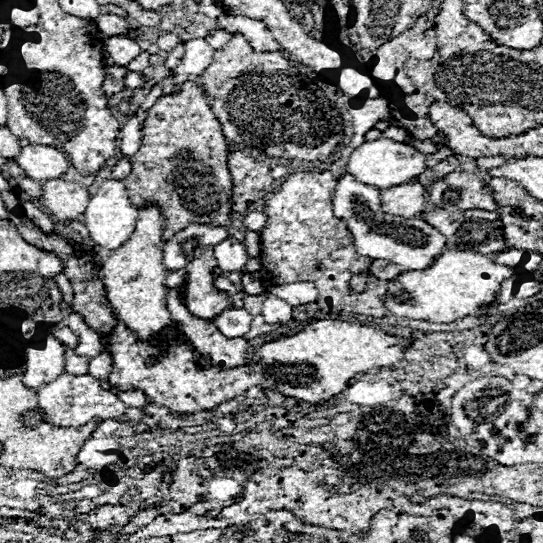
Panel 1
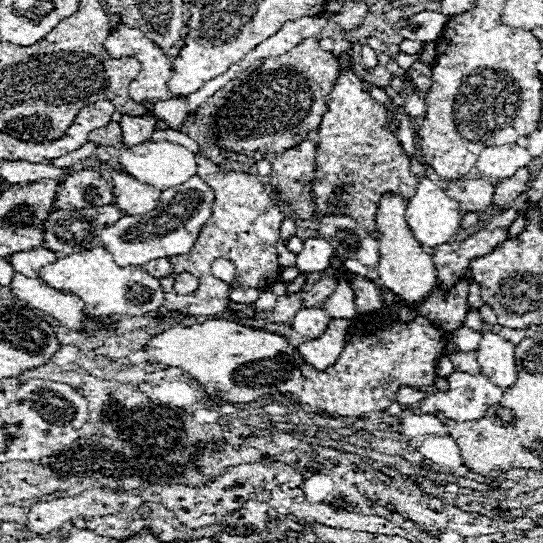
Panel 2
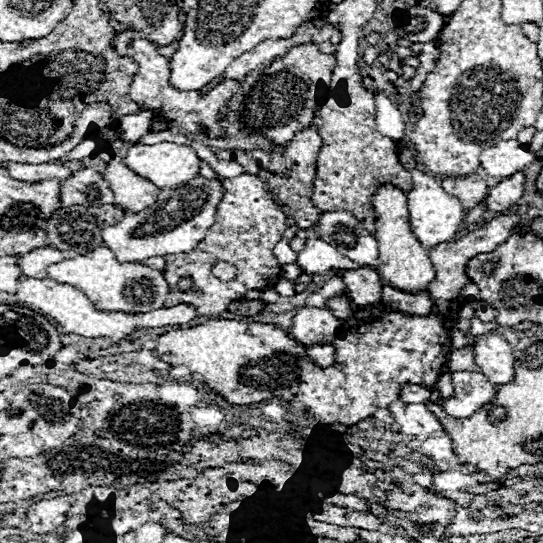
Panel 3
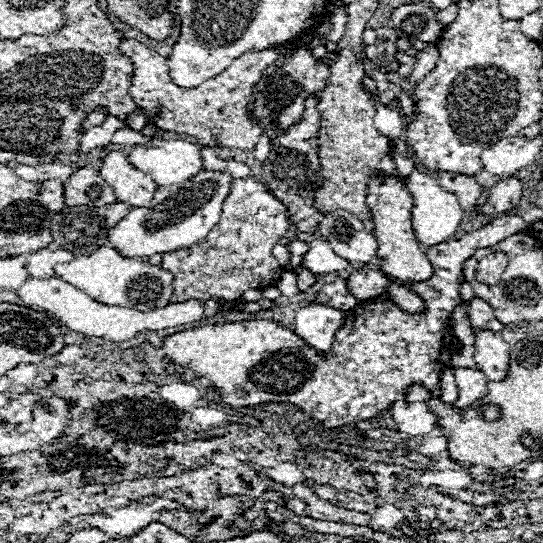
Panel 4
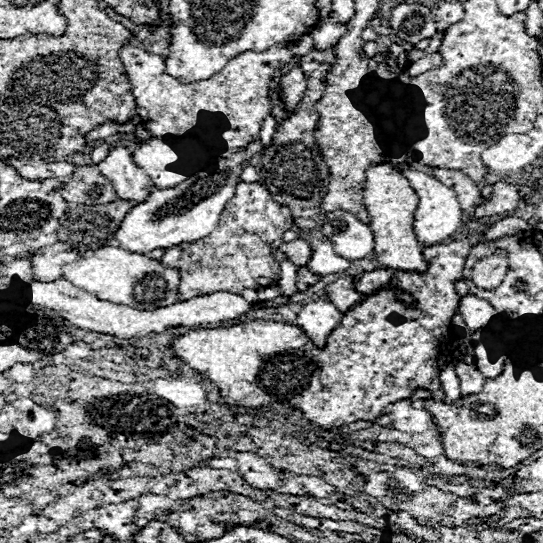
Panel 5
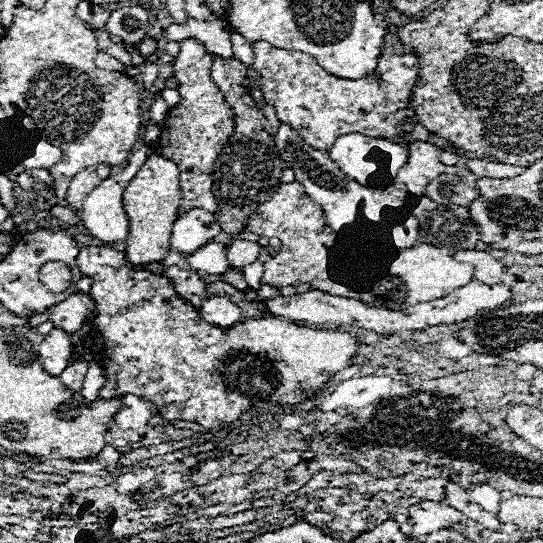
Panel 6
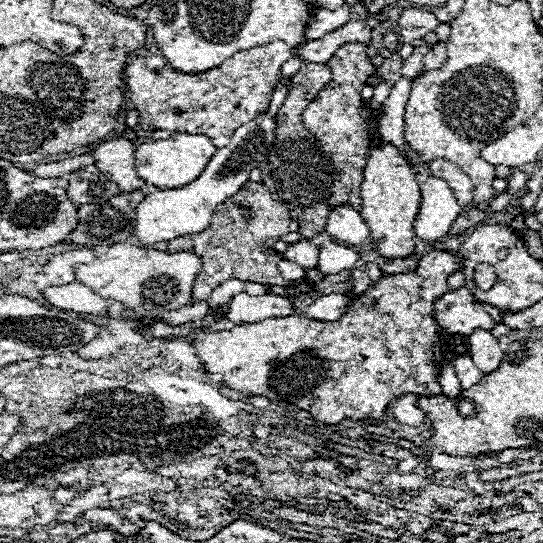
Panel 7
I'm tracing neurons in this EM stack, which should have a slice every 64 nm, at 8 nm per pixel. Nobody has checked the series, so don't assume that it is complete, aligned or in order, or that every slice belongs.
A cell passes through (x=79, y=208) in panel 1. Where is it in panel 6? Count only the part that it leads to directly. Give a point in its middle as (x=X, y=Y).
(x=81, y=185)

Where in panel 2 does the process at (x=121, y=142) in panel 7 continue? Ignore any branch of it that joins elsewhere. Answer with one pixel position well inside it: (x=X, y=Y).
(x=134, y=199)

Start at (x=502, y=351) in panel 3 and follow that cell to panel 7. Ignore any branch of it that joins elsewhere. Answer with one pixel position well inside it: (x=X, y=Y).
(x=485, y=351)

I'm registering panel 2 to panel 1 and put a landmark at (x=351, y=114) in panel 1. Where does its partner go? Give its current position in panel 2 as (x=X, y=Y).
(x=191, y=114)

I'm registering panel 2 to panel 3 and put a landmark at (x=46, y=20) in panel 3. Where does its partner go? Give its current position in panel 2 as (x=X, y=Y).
(x=46, y=20)

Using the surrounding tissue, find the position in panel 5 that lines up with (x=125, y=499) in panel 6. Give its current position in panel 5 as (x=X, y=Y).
(x=417, y=499)

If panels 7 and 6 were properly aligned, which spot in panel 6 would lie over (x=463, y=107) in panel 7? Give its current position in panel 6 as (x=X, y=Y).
(x=79, y=107)

